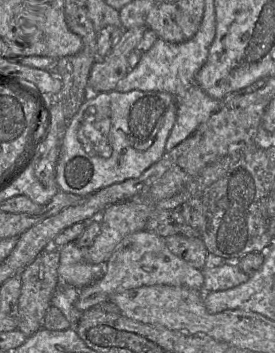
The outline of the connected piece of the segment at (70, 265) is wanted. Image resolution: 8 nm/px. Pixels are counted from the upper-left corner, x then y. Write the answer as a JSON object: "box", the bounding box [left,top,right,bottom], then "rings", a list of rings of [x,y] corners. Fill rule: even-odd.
{"box":[58,242,106,289],"rings":[[[76,242],[59,248],[58,287],[74,286],[78,289],[90,285],[106,273],[106,264],[90,264],[84,260],[84,249]]]}

